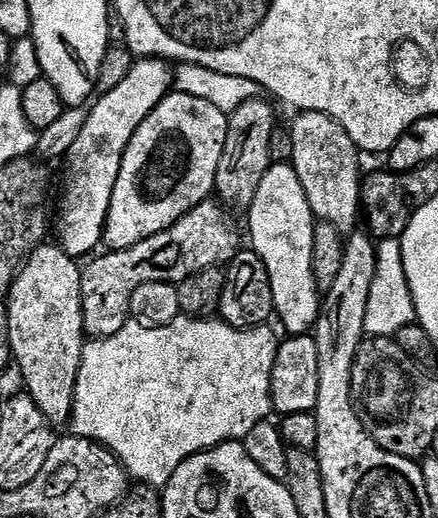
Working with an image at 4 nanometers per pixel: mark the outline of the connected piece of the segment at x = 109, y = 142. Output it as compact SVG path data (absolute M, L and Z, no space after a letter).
M142 57L135 62L128 77L116 85L116 89L106 95L98 95L98 104L89 108L84 127L64 158L66 188L62 191L62 208L56 211L57 242L75 261L81 260L81 255L89 256L99 250L97 247L102 243L106 228L112 189L120 173L120 161L126 146L132 141L144 117L148 117L148 113L160 105L165 95L171 94L173 80L174 72L167 60Z

